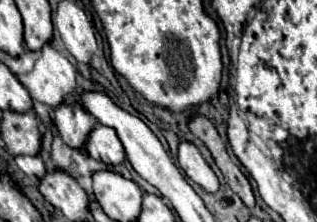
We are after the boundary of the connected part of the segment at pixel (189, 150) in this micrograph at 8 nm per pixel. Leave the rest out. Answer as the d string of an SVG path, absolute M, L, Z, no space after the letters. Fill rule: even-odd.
M183 141L179 145L179 157L177 159L179 159L183 173L187 177L191 177L195 183L199 183L205 191L213 193L219 189L219 181L217 181L215 173L211 171L211 167L205 163L199 149L191 141Z

